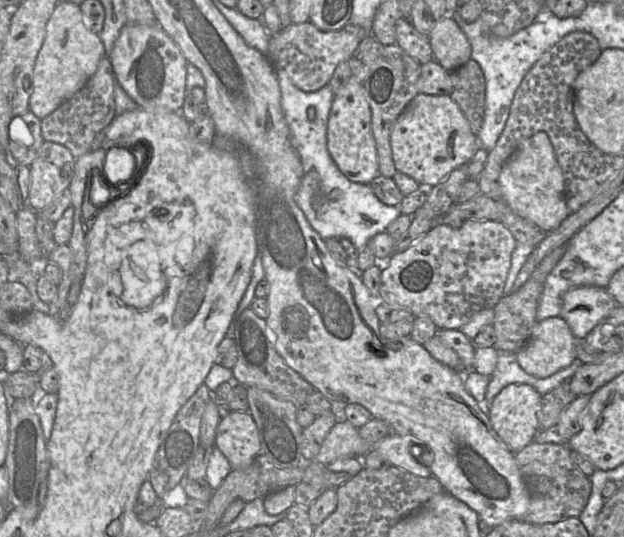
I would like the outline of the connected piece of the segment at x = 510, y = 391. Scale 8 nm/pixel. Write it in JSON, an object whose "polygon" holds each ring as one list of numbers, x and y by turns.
{"polygon":[[511,384,504,388,486,407,493,429,514,452,520,452,534,442,539,432,539,413,542,395,527,384]]}

